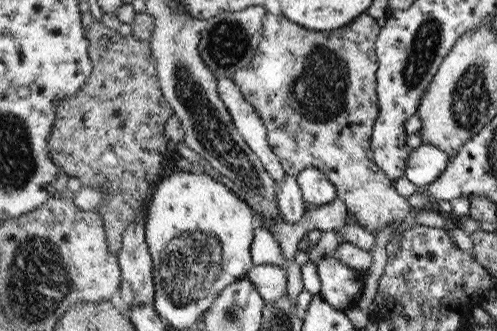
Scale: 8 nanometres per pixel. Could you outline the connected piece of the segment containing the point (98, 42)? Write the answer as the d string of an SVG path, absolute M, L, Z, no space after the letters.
M103 20L94 21L88 35L91 41L93 74L75 96L59 98L59 117L51 134L50 154L55 163L58 163L63 179L78 177L84 186L111 187L113 196L107 198L96 211L106 220L111 251L119 254L129 226L135 223L140 209L151 195L151 190L164 177L161 173L169 157L169 137L166 129L169 120L176 113L163 91L152 41L141 40L136 34L121 35L119 29L111 29Z

